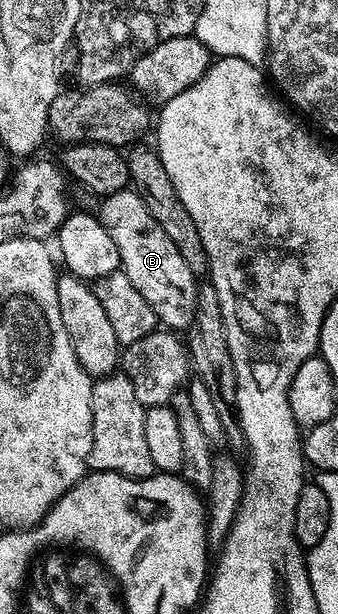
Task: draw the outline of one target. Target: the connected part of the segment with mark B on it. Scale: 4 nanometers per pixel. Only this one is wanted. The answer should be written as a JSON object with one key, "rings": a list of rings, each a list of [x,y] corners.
{"rings":[[[126,188],[117,194],[108,195],[104,202],[105,207],[101,210],[101,216],[99,215],[100,226],[105,230],[107,236],[114,241],[115,248],[119,250],[121,270],[127,276],[127,280],[131,280],[131,284],[137,289],[138,299],[148,309],[155,312],[157,321],[162,327],[173,332],[188,331],[195,317],[193,308],[197,304],[198,279],[191,272],[187,260],[183,260],[183,256],[179,256],[179,250],[175,248],[175,244],[171,244],[171,240],[167,240],[167,234],[159,228],[151,216],[151,212],[147,212],[145,202],[140,194]]]}

